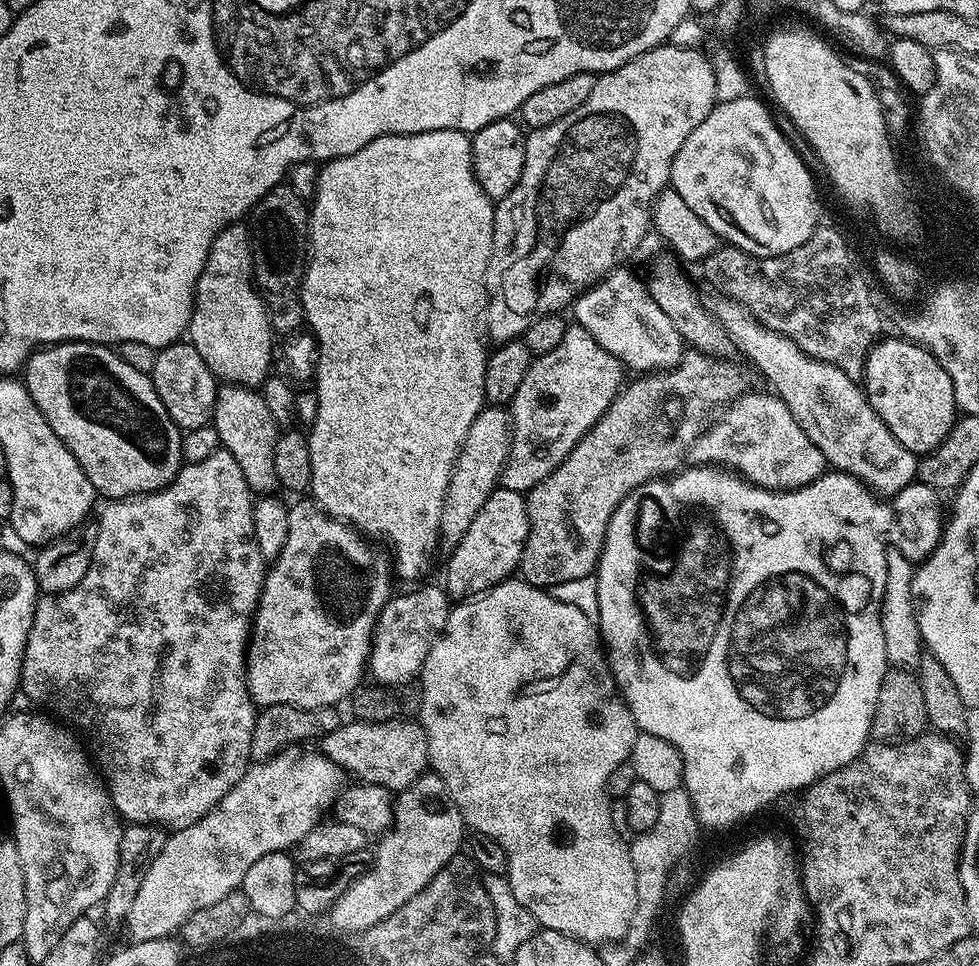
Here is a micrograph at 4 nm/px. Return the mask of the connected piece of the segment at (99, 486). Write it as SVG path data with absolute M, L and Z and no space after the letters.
M74 340L67 344L41 347L28 357L28 363L22 369L22 382L27 386L30 398L34 398L38 410L42 410L42 414L46 418L46 422L50 422L54 434L58 434L58 438L62 438L62 442L70 450L70 454L74 454L78 466L82 466L86 478L90 478L90 482L96 487L97 493L101 497L108 496L104 498L109 501L127 500L129 496L143 496L149 492L159 492L178 475L182 467L180 459L181 429L176 427L176 423L170 418L170 414L166 414L166 406L162 406L162 398L158 398L158 394L154 390L151 375L147 371L139 372L134 365L127 364L116 352L119 351L103 344L87 344L84 340Z

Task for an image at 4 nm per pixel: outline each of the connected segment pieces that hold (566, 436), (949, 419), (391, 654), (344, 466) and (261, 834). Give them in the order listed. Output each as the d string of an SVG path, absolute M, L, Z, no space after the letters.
M569 323L566 334L550 354L535 357L510 405L512 449L500 484L527 494L571 454L574 446L595 424L622 387L626 369L614 354L602 350L578 323Z
M877 339L864 363L862 388L870 406L886 422L890 434L906 446L906 450L917 454L927 454L941 444L950 434L952 425L958 419L958 409L954 398L954 386L950 374L930 353L914 340Z
M421 583L419 586L421 588L416 588L413 592L404 592L399 596L399 594L393 595L391 598L387 600L384 604L384 609L379 612L376 616L376 625L374 626L374 630L372 631L372 652L368 656L368 663L366 665L367 671L370 673L370 676L373 676L375 683L380 686L395 686L397 684L407 684L409 681L413 679L419 673L420 667L426 662L426 654L430 654L430 650L432 649L432 643L438 639L441 632L444 631L444 627L446 626L446 622L448 621L448 614L450 611L450 597L445 591L443 587L439 583L436 584L424 584Z
M449 128L446 130L434 130L433 132L419 132L418 134L410 134L409 136L383 136L366 146L362 146L362 150L358 150L354 154L346 154L337 160L327 161L320 168L320 173L316 179L316 194L310 200L308 234L306 237L307 243L310 245L310 251L306 256L304 280L300 284L300 301L304 307L304 319L312 335L316 338L317 346L320 347L320 361L316 367L316 375L314 377L314 391L317 394L317 418L310 425L310 431L307 433L308 441L310 442L310 466L312 467L310 496L316 507L323 510L326 515L352 525L353 528L367 534L369 537L371 537L370 535L381 536L392 547L390 556L394 561L395 575L399 579L401 576L404 580L417 579L416 581L419 581L421 579L419 576L427 570L428 563L432 560L432 551L437 551L440 538L442 506L446 498L446 490L450 486L452 467L456 464L460 448L463 446L466 434L470 430L470 422L474 422L474 418L478 418L478 414L486 406L484 386L486 384L486 362L488 361L489 349L487 347L484 348L486 340L482 335L482 321L484 318L484 309L488 306L488 291L484 285L484 279L486 278L486 270L490 262L490 254L492 253L495 213L493 200L484 193L482 186L476 181L476 175L472 169L472 142L469 133L450 130Z
M293 746L266 761L253 763L214 810L190 826L175 829L165 839L158 858L154 858L150 870L146 870L146 879L142 881L142 890L138 890L138 898L134 898L134 906L130 906L126 927L133 941L171 937L184 925L186 918L194 914L194 910L214 906L214 902L222 902L226 894L237 891L244 883L246 870L250 870L258 858L271 852L295 849L300 840L325 819L332 801L345 787L346 773L319 751L304 750Z

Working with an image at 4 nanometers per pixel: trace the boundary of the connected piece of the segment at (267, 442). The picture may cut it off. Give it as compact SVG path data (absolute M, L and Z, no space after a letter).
M241 384L217 387L212 424L218 430L221 448L234 454L234 462L238 462L253 493L275 493L278 474L274 474L274 442L278 435L278 425L274 414L270 414L270 409L266 407L263 395L256 388L243 388Z

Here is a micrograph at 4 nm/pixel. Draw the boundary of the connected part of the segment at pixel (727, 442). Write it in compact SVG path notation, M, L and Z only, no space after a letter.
M749 390L737 400L733 400L727 411L715 422L709 423L701 436L692 444L690 460L696 466L719 466L731 470L749 484L756 484L759 488L771 492L793 492L794 489L812 484L819 476L825 475L829 462L815 440L808 437L802 426L798 426L794 414L790 414L782 397L764 392Z

